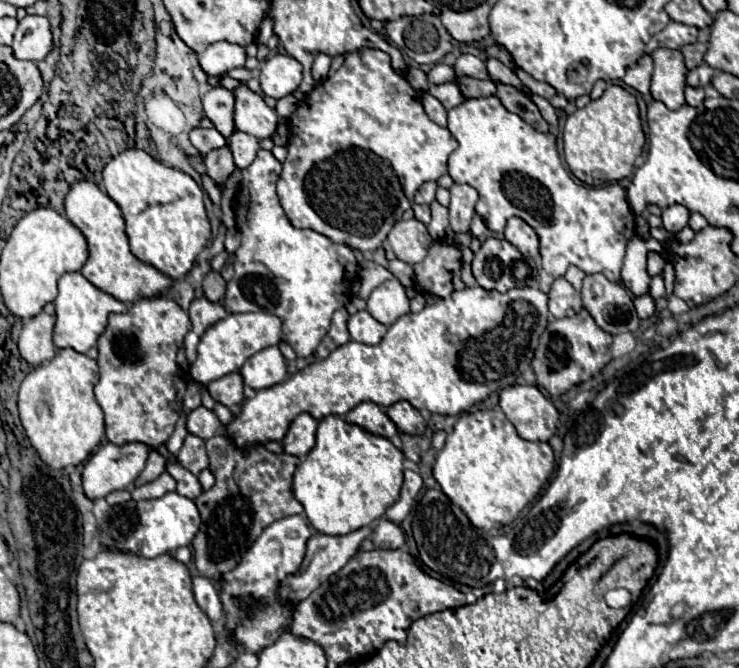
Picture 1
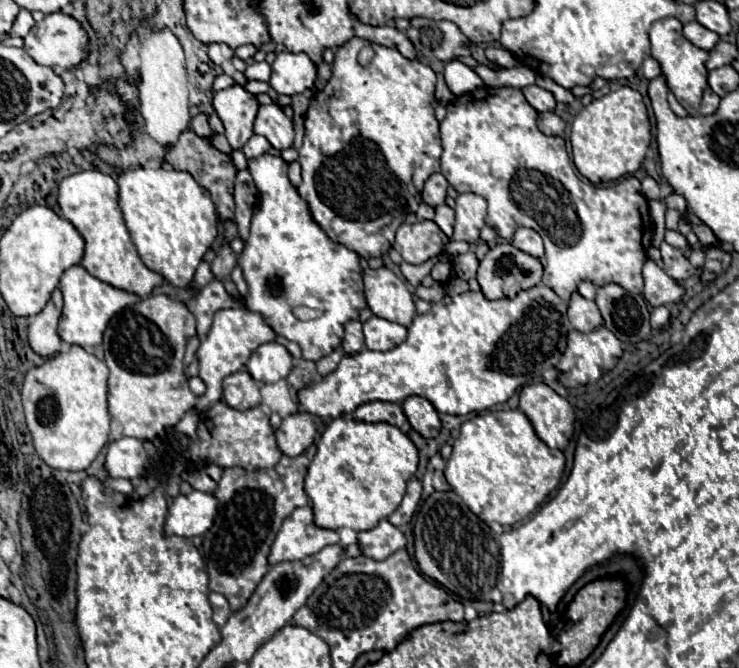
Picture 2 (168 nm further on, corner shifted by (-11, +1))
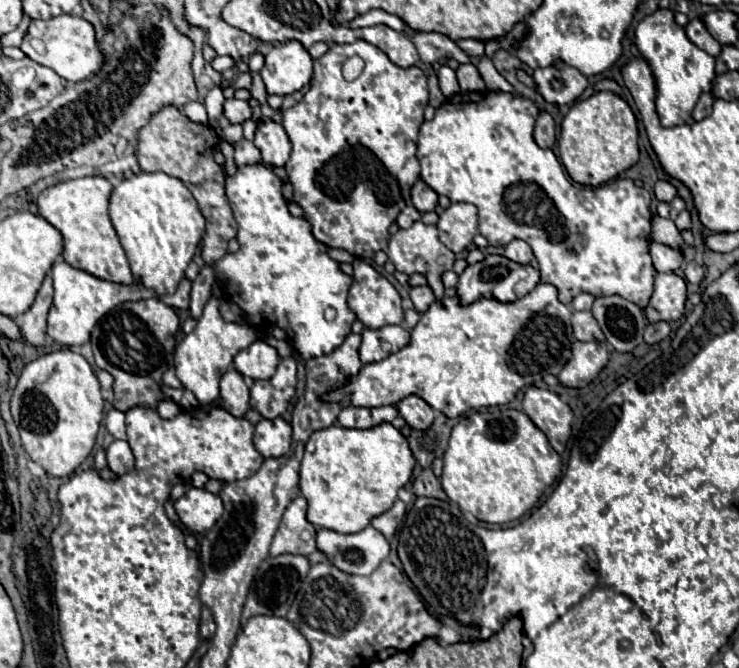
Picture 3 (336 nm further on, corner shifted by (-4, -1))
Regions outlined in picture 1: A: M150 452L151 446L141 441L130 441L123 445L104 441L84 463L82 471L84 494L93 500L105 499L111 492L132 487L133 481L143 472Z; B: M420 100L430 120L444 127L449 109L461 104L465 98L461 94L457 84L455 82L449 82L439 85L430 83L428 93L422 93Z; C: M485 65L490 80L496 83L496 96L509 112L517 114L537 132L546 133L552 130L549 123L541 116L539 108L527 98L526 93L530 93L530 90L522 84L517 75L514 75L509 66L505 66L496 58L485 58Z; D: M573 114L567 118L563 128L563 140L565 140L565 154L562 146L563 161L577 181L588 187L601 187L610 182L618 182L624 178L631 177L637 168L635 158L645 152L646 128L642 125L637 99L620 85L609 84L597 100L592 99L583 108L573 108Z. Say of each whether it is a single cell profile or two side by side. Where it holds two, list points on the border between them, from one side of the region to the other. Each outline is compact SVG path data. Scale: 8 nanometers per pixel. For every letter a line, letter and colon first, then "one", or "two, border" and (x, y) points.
A: one
B: two, border (428, 93), (438, 101), (447, 111)
C: two, border (496, 83), (501, 81), (514, 85), (525, 93)
D: one

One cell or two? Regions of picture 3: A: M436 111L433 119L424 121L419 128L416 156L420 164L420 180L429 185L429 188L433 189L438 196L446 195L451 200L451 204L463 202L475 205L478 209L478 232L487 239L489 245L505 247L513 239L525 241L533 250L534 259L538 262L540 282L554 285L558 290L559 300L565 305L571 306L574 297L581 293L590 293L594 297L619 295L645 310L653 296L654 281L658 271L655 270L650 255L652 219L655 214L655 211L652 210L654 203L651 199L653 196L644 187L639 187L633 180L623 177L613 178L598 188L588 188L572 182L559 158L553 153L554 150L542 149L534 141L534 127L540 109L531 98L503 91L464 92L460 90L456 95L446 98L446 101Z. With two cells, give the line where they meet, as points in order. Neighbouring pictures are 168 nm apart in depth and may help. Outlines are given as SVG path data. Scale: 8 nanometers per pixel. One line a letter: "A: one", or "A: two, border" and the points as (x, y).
A: one

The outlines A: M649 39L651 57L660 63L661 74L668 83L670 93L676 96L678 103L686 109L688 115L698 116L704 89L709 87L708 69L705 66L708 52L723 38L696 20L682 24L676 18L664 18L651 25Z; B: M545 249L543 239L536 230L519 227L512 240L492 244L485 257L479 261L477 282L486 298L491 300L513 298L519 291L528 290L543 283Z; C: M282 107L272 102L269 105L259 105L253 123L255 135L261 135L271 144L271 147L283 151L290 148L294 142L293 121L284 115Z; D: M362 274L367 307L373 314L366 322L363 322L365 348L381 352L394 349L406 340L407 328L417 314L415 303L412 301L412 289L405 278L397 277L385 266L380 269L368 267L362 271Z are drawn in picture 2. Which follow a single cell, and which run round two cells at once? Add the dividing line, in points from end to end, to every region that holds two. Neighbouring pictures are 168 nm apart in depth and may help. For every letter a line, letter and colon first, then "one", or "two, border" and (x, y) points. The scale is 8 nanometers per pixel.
A: two, border (683, 24), (681, 34), (707, 52)
B: two, border (510, 241), (516, 247), (543, 261)
C: one
D: two, border (373, 315), (375, 314), (397, 322), (406, 328)

